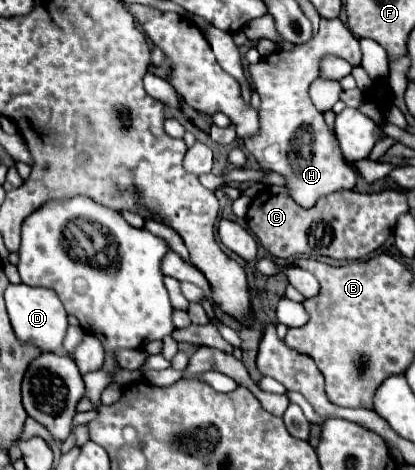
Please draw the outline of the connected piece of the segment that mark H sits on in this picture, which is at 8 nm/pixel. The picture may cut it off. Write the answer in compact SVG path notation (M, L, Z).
M322 19L318 35L308 43L296 45L292 51L276 51L248 67L250 83L258 91L262 103L258 109L260 131L246 137L244 147L264 171L280 173L286 179L284 187L288 195L292 195L304 209L314 207L316 199L324 195L354 189L358 181L358 171L344 159L334 131L326 127L322 113L314 107L308 95L312 81L318 77L320 59L330 53L346 59L352 67L362 63L360 43L340 19Z

